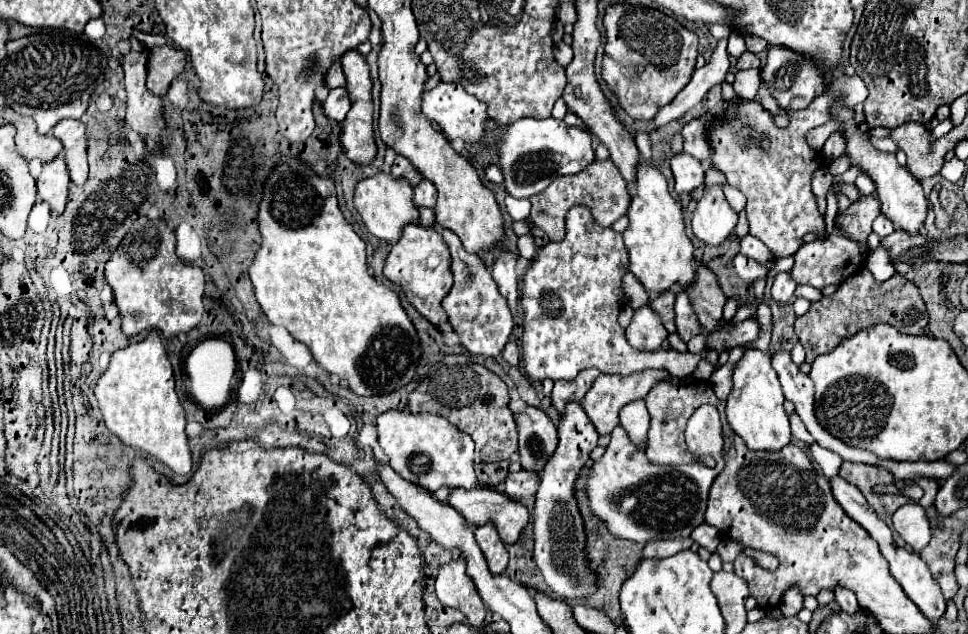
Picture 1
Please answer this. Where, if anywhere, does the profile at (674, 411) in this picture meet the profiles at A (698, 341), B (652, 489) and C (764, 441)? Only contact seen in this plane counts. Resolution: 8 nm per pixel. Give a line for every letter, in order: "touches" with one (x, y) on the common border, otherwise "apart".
A: apart
B: touches (664, 465)
C: touches (724, 409)

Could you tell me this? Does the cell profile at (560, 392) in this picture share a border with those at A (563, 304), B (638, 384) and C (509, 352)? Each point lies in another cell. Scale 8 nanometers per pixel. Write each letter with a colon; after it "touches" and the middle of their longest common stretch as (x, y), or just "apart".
A: touches (579, 373)
B: touches (589, 388)
C: apart

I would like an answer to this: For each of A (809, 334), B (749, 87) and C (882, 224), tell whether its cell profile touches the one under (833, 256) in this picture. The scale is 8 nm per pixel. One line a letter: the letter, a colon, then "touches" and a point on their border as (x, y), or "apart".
A: touches (848, 277)
B: apart
C: apart

